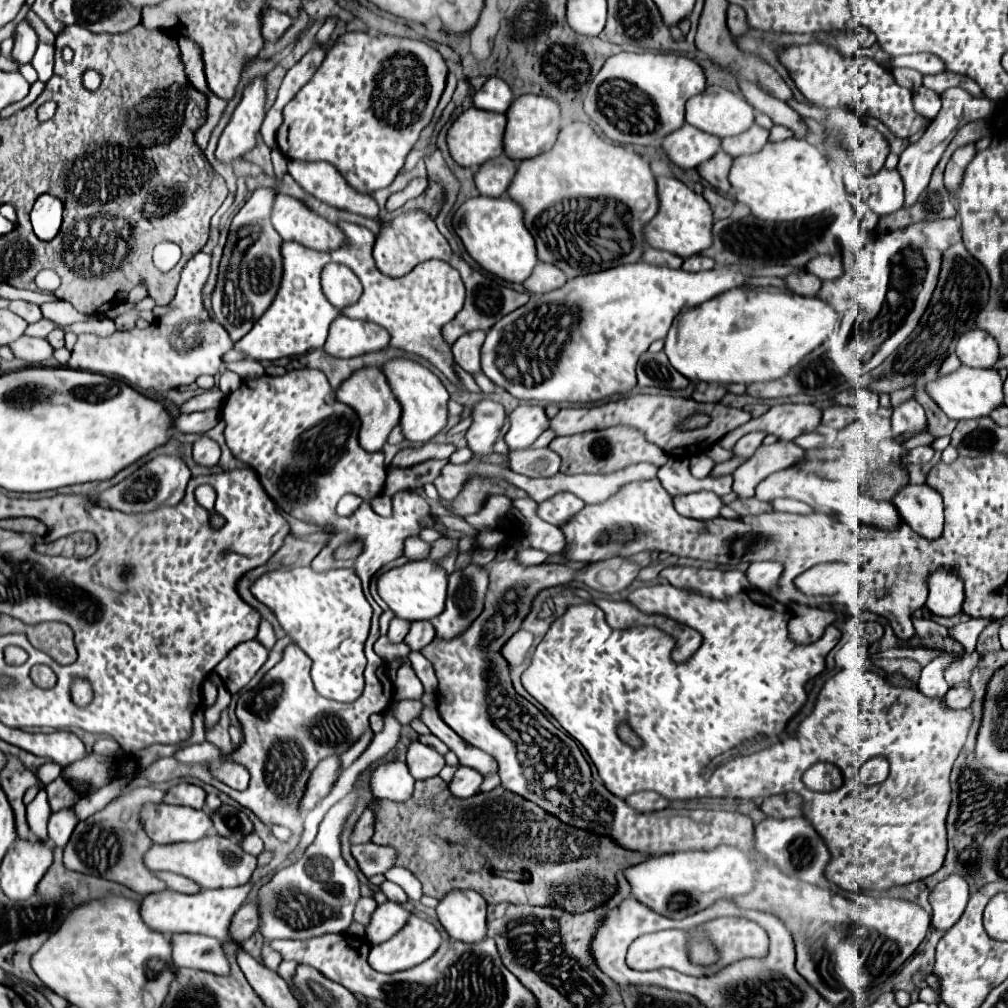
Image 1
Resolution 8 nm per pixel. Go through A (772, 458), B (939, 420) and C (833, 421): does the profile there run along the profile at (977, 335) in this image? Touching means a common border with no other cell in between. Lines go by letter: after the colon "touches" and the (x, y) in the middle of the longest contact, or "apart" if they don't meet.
A: apart
B: touches (963, 335)
C: apart

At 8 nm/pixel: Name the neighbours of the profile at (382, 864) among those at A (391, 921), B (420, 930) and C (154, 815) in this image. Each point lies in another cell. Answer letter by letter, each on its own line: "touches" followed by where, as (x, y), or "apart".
A: apart
B: apart
C: apart

